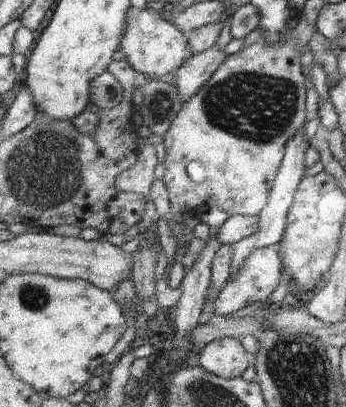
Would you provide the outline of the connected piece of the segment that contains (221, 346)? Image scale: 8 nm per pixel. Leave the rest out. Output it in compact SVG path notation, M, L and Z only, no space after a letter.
M232 337L216 339L199 353L200 366L225 379L242 376L252 362L239 339Z

